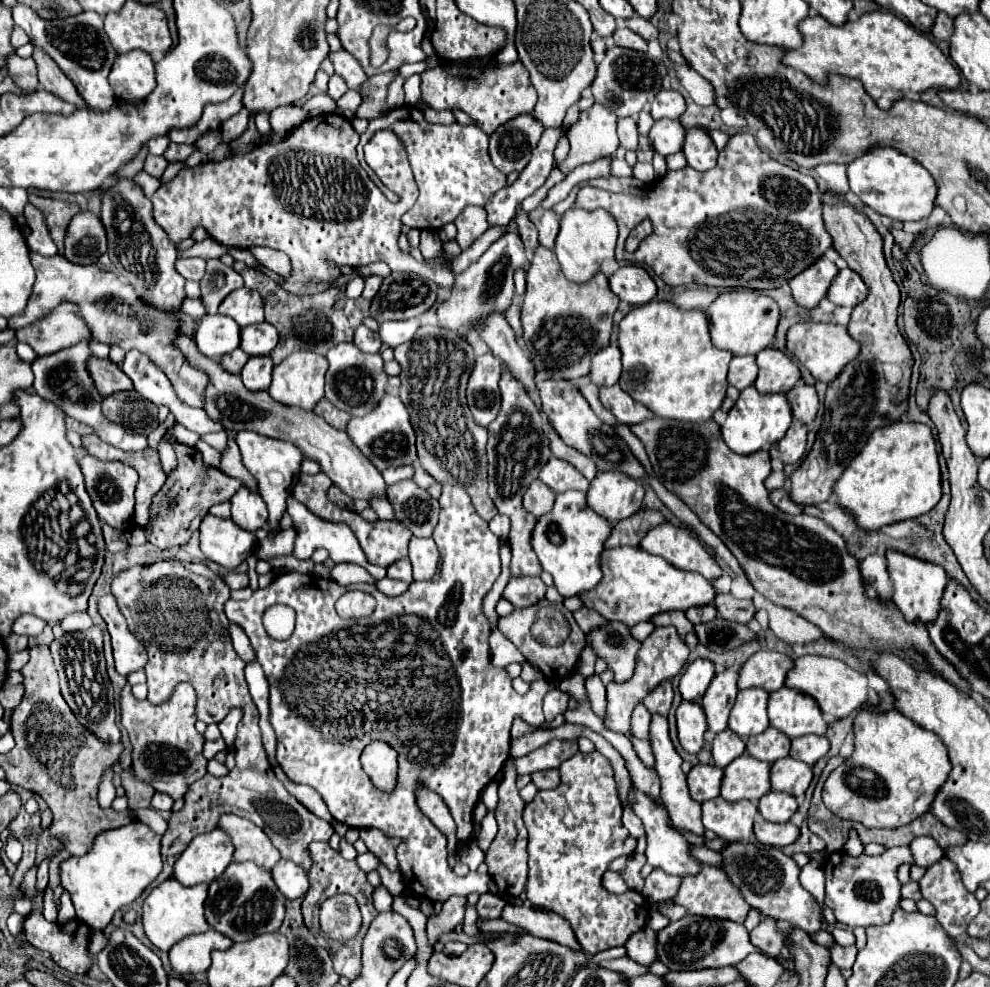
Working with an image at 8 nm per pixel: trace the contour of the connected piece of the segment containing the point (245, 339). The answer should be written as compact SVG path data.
M258 323L258 325L248 325L242 329L242 341L240 349L246 351L248 355L268 355L276 343L278 343L278 331L270 323Z

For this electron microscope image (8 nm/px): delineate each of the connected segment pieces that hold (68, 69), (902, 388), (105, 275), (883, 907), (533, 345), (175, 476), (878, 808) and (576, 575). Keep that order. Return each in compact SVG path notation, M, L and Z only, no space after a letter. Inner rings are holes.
M16 3L12 7L12 17L14 17L14 23L28 33L32 45L42 47L58 63L58 67L76 85L80 97L86 101L90 109L108 109L114 105L114 91L108 83L108 73L118 53L114 51L104 31L104 19L98 13L84 11L74 17L46 21L40 15L36 15L30 7Z
M826 193L822 201L824 223L828 233L832 235L834 249L848 263L848 267L862 277L868 287L868 297L854 307L848 325L850 335L862 343L862 353L828 387L824 403L824 423L820 427L820 433L816 435L816 443L802 465L790 477L790 499L798 505L818 505L822 501L828 501L836 479L844 471L844 455L848 465L852 457L860 453L874 429L902 419L908 409L908 383L914 363L910 347L896 325L900 291L886 265L880 233L862 213L858 213L848 201L844 201L844 197Z
M30 251L30 261L36 271L36 283L32 295L28 299L26 311L18 317L8 319L10 329L28 327L38 323L46 315L50 315L60 303L74 303L78 305L78 315L86 321L92 337L100 343L118 345L126 351L138 349L146 353L152 363L156 363L170 383L174 385L178 397L188 403L190 407L204 407L204 389L208 385L208 375L188 363L184 353L174 345L176 335L194 337L196 321L190 319L184 311L160 311L144 303L130 285L122 283L114 273L102 271L96 265L74 265L68 263L62 255L44 257L40 253Z
M892 847L882 855L850 857L846 853L830 853L824 863L826 873L826 907L836 913L836 919L848 927L870 927L892 921L892 913L900 903L900 881L896 869L900 863L913 862L908 847Z
M538 245L526 271L526 293L522 305L524 343L536 371L568 381L588 375L592 355L610 341L616 309L618 299L610 291L604 273L594 275L588 283L572 283L560 275L554 251Z
M172 441L172 447L178 455L178 469L172 471L160 489L160 495L156 495L152 503L152 519L146 527L148 541L156 547L172 547L172 545L184 545L190 541L192 533L198 529L200 521L206 517L208 509L216 503L230 501L230 497L240 489L242 481L224 475L218 469L204 469L202 455L196 447L182 445L178 441Z
M860 711L854 721L854 735L856 735L854 755L848 757L842 767L832 771L824 783L822 791L824 803L832 811L836 811L840 819L858 821L866 827L886 827L886 829L908 825L914 819L928 813L938 789L944 785L952 771L946 745L940 741L940 737L936 737L930 731L924 731L922 727L916 727L916 723L900 715L900 711L888 713Z
M564 491L564 495L556 495L554 509L536 521L532 549L536 551L542 569L554 577L554 585L562 597L580 595L600 583L600 555L610 531L612 523L588 507L586 493L582 491Z

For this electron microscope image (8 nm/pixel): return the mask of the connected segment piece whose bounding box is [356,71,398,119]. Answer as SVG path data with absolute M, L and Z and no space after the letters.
M388 71L388 73L374 75L374 77L368 79L368 83L364 83L366 99L356 109L356 117L360 117L360 119L374 119L374 117L382 117L388 111L386 93L388 93L388 85L392 83L392 79L396 75L398 75L396 71Z

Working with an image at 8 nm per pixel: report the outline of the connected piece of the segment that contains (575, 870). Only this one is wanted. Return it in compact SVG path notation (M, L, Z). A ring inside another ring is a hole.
M576 753L560 765L560 775L562 783L556 789L538 791L534 801L524 809L530 857L526 897L534 907L554 911L570 921L582 949L594 955L598 951L624 945L632 933L646 927L648 905L642 893L626 891L622 895L614 895L602 887L602 875L608 871L610 861L620 855L632 855L636 839L630 837L628 829L622 825L622 805L614 783L614 769L602 753Z

